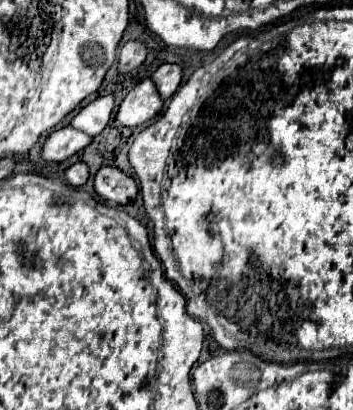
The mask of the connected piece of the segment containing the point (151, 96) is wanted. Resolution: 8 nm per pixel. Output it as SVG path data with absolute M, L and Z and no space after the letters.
M149 78L141 80L121 102L117 110L117 120L123 126L141 126L147 124L157 112L161 112L163 100L159 98L153 82Z

